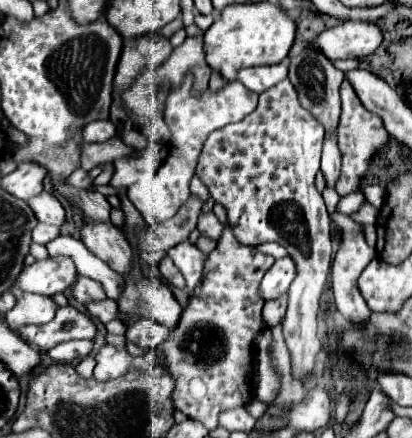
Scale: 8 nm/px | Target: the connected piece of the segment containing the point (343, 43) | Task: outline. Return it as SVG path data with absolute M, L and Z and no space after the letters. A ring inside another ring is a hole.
M344 22L322 32L314 46L318 46L330 60L338 58L364 58L372 54L384 36L376 24L370 22Z

